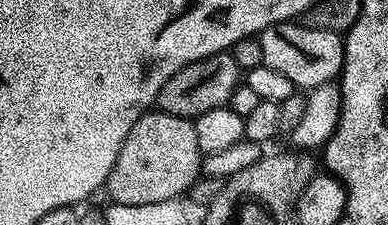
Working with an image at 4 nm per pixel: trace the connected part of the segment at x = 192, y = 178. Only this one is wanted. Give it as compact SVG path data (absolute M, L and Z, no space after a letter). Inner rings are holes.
M157 108L151 109L142 114L140 120L136 120L136 124L132 126L132 132L128 132L128 136L120 148L120 156L116 156L116 164L106 181L105 193L110 193L109 201L115 206L160 204L160 200L182 198L198 181L203 157L200 144L196 144L196 128L191 119L172 116Z

